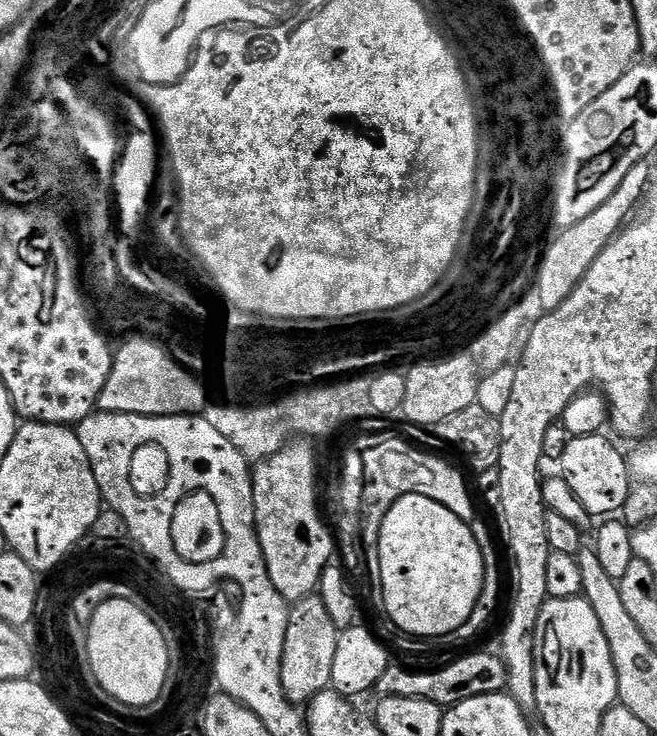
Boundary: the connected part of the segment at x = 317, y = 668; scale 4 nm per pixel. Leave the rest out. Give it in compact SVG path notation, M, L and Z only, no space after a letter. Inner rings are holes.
M318 594L295 601L288 613L286 642L283 643L282 682L284 696L292 704L305 705L332 683L333 664L340 630L336 628Z

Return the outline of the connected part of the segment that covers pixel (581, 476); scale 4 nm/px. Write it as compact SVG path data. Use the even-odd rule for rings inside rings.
M597 434L571 437L562 458L558 461L558 468L563 478L577 495L578 502L582 502L582 506L593 518L608 518L619 513L616 511L624 503L627 505L633 495L632 483L634 480L630 475L625 453L623 451L620 453L605 436Z

